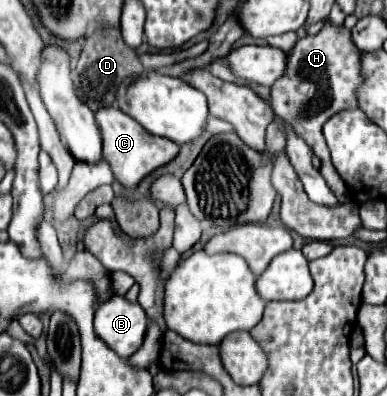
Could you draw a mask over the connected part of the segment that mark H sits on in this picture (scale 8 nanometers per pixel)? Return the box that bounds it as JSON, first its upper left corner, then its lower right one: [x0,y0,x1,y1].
[272,17,362,204]

